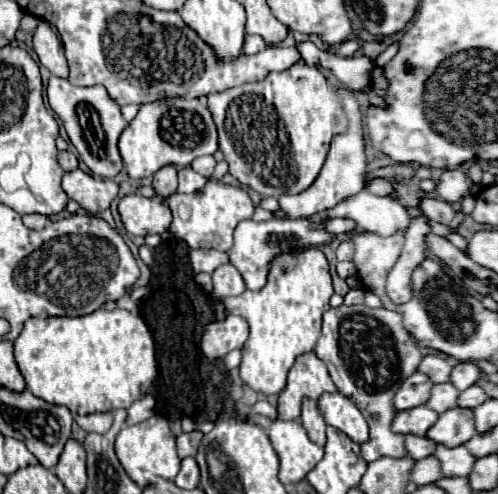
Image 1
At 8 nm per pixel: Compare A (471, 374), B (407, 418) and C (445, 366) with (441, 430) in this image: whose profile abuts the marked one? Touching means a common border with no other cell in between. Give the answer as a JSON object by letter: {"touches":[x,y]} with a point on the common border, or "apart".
{"A":"apart","B":{"touches":[431,425]},"C":"apart"}

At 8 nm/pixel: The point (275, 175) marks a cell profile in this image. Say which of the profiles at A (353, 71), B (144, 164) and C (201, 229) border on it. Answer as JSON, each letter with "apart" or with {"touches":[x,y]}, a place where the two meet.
{"A":{"touches":[312,64]},"B":{"touches":[215,123]},"C":{"touches":[243,186]}}

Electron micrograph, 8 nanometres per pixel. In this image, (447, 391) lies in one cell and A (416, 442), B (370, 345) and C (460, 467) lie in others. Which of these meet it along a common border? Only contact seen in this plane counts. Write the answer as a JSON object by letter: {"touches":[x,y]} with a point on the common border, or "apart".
{"A":"apart","B":"apart","C":"apart"}

